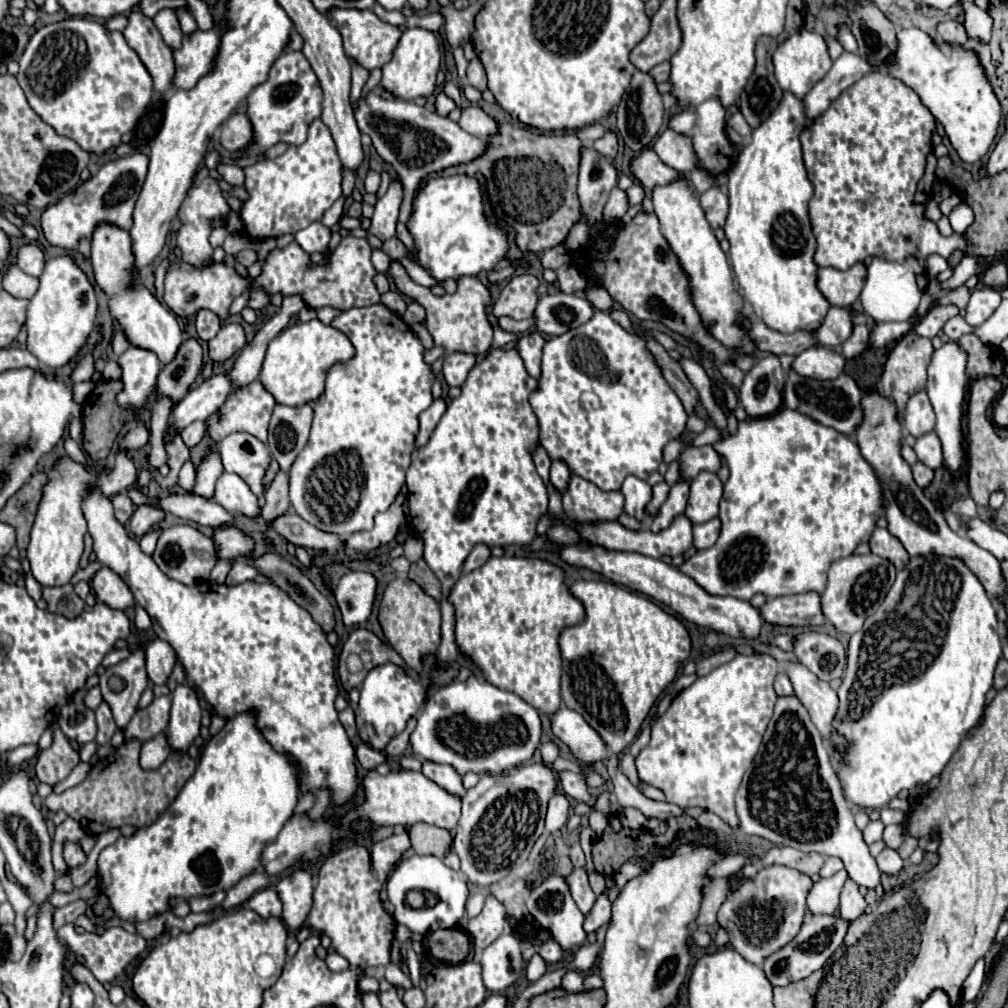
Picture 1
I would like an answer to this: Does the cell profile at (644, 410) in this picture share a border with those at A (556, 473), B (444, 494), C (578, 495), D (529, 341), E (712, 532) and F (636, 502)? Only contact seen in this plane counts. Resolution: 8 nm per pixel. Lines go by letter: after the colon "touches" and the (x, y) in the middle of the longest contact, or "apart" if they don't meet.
A: touches (564, 463)
B: touches (534, 412)
C: touches (594, 484)
D: touches (541, 358)
E: apart
F: touches (631, 474)

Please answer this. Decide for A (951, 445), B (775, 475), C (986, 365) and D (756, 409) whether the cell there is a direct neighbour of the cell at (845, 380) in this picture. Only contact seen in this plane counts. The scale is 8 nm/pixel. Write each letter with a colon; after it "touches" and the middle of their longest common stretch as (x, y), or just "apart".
A: apart
B: touches (817, 422)
C: apart
D: touches (782, 389)

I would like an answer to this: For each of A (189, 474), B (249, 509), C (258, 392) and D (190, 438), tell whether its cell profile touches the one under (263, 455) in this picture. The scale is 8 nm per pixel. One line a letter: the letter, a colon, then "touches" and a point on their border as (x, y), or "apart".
A: apart
B: touches (243, 480)
C: touches (245, 432)
D: apart

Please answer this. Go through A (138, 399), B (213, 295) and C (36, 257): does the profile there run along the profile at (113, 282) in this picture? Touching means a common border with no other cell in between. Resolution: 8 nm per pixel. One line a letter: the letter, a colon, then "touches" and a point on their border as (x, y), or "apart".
A: touches (148, 351)
B: touches (170, 309)
C: apart

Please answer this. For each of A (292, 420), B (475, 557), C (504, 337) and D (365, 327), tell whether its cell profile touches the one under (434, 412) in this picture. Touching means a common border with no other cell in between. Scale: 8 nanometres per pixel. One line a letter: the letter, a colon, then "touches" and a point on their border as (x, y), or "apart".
A: apart
B: apart
C: apart
D: touches (418, 423)

